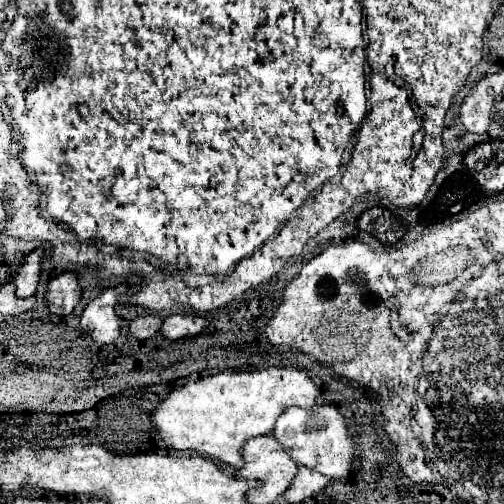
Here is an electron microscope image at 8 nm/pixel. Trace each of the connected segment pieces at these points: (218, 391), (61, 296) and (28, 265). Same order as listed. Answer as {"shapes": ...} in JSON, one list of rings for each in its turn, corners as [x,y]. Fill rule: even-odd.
{"shapes":[[[[264,368],[252,372],[222,370],[218,374],[174,386],[170,394],[154,408],[152,422],[160,438],[176,450],[196,450],[234,468],[242,468],[240,448],[246,440],[270,434],[278,416],[290,408],[314,406],[318,388],[298,368]]],[[[72,272],[52,278],[46,286],[46,306],[56,316],[66,316],[80,302],[78,278]]],[[[34,250],[32,254],[26,256],[24,264],[14,272],[14,286],[16,286],[16,296],[18,298],[28,298],[36,292],[38,282],[40,282],[42,258],[44,258],[44,252]]]]}

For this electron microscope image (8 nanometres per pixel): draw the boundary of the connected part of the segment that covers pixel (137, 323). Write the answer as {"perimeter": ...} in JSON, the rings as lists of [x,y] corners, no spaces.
{"perimeter":[[[138,316],[128,322],[128,332],[134,338],[144,340],[144,338],[150,338],[152,334],[156,334],[160,330],[160,326],[162,326],[162,320],[156,316]]]}

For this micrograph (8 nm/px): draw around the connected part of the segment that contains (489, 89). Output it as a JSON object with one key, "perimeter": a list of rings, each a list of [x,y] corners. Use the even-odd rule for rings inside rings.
{"perimeter":[[[500,74],[486,76],[478,80],[470,94],[464,98],[460,106],[460,120],[468,132],[484,134],[488,130],[488,124],[492,122],[492,104],[494,104],[494,94],[500,90],[502,78]]]}

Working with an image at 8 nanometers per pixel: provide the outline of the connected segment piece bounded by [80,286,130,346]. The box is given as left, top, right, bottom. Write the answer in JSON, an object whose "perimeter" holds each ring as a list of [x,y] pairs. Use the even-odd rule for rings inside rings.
{"perimeter":[[[116,286],[104,290],[96,300],[92,300],[82,316],[80,316],[80,326],[84,332],[92,336],[94,342],[98,344],[110,344],[120,336],[120,318],[114,312],[114,302],[118,300],[120,294],[130,290],[128,286]]]}

